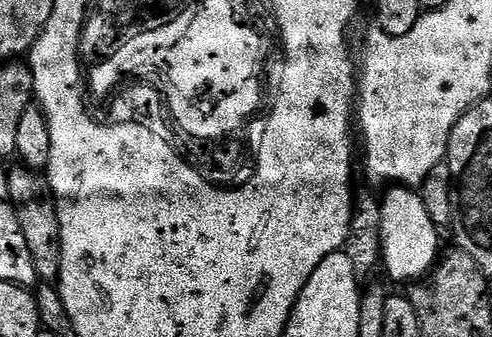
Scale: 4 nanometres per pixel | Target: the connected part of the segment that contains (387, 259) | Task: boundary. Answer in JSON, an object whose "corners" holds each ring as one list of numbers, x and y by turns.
{"corners":[[394,186,390,193,381,197,382,205,382,264,384,272,403,286,429,277,440,259,438,240,440,234,428,218,421,195,410,186]]}

